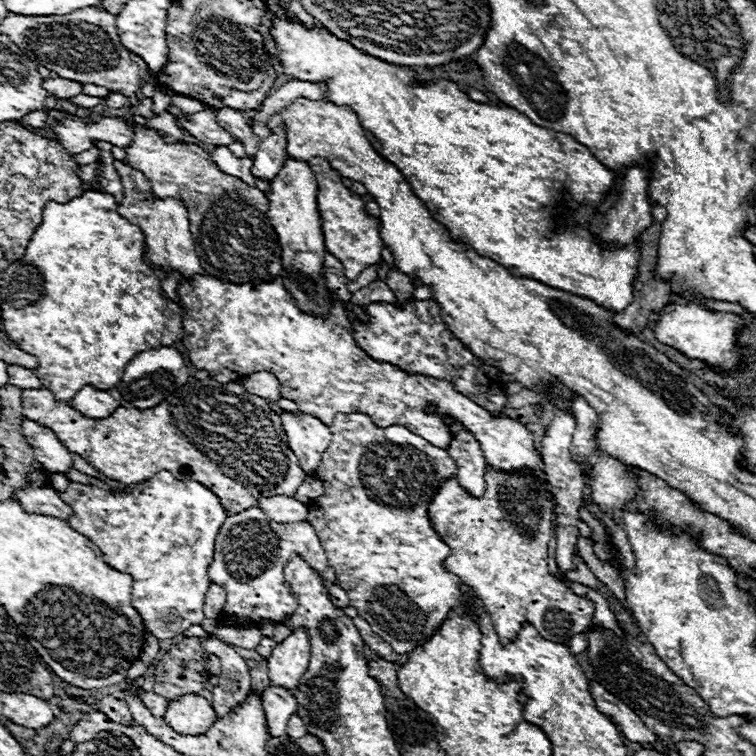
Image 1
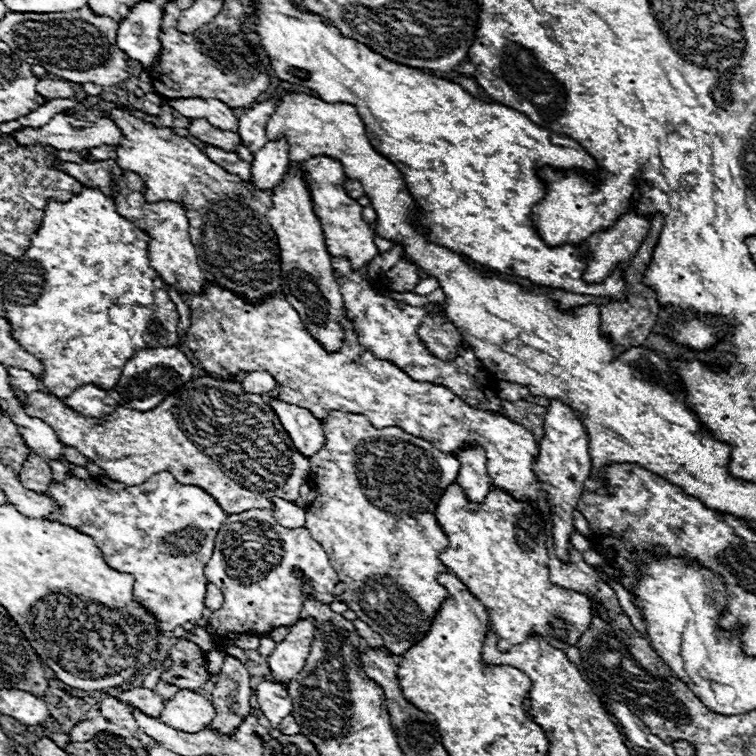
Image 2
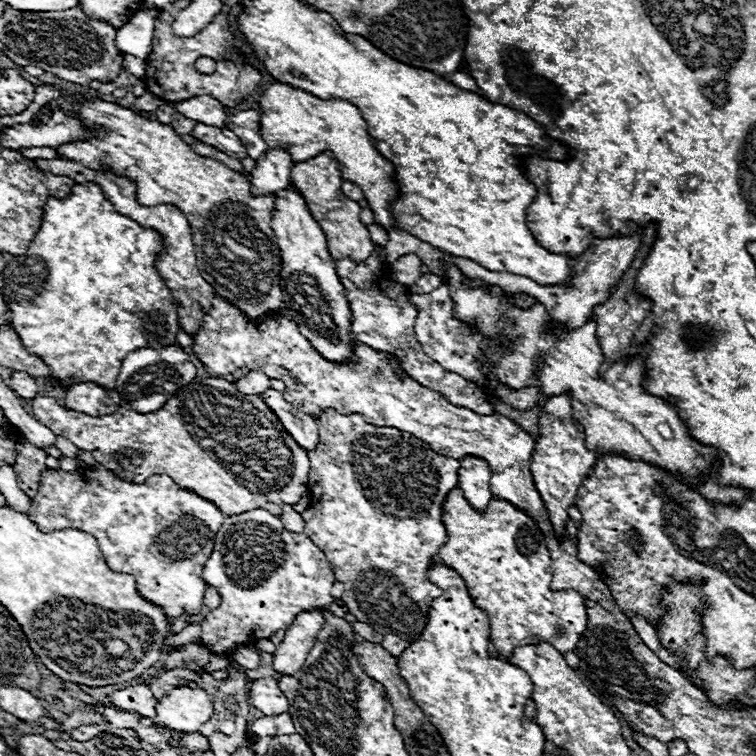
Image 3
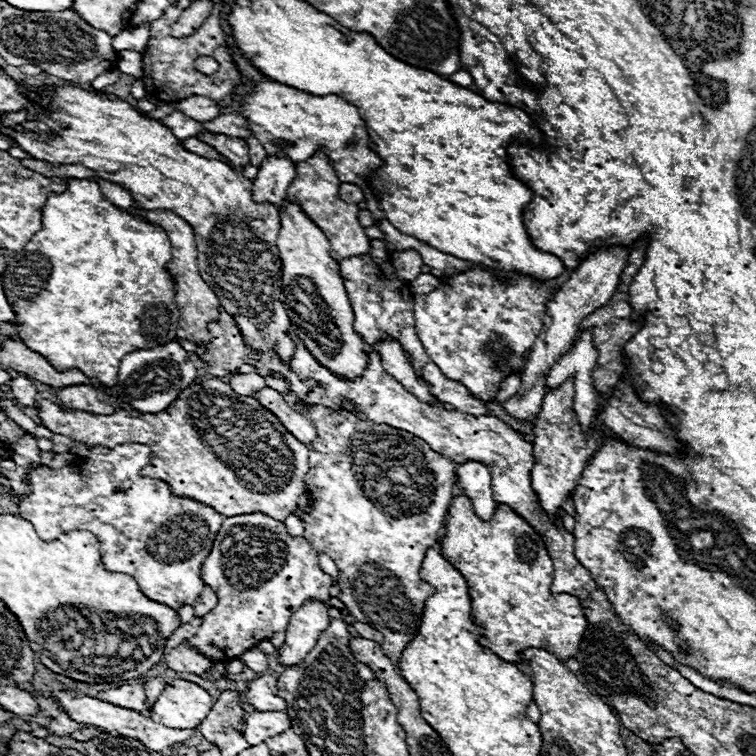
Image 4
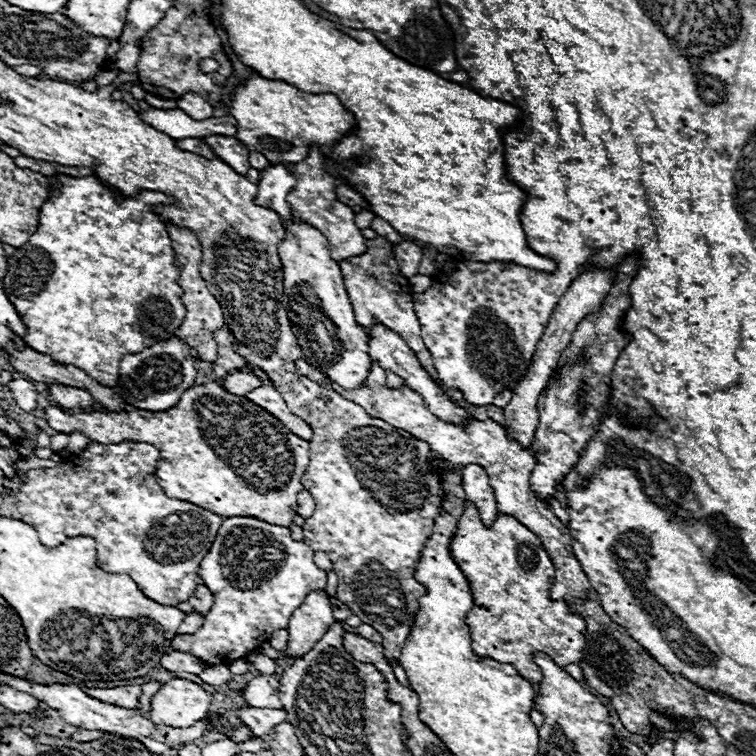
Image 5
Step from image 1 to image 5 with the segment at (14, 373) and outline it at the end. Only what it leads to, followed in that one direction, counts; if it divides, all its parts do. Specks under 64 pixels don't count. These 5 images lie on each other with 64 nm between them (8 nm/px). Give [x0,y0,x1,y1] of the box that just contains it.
[8,378,38,412]

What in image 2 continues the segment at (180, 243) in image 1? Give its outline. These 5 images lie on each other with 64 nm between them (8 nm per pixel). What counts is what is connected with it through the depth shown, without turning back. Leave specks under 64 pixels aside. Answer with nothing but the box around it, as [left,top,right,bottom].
[56,160,206,296]

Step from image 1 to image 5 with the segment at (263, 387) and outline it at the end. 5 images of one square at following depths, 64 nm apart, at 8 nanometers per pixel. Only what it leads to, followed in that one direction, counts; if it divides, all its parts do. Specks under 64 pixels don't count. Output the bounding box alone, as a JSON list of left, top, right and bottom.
[222,372,262,396]

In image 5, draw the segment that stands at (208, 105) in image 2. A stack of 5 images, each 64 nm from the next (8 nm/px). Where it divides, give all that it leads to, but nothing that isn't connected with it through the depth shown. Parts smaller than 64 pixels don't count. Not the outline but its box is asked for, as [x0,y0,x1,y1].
[176,92,214,120]

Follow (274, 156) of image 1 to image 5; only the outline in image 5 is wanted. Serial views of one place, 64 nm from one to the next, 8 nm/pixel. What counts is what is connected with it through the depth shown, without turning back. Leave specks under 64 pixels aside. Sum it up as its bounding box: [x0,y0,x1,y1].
[256,164,296,222]

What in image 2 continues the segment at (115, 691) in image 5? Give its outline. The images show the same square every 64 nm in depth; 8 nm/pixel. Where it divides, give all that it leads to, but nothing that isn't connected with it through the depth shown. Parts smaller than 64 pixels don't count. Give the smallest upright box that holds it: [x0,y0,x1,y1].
[116,686,164,718]

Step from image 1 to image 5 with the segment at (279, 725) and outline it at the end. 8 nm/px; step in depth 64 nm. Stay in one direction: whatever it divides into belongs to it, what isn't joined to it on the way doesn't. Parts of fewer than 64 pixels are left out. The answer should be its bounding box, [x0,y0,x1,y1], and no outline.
[244,674,282,710]

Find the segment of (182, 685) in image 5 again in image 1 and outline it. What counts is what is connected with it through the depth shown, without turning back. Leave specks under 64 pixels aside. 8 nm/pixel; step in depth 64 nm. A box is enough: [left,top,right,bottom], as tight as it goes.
[164,694,216,736]

